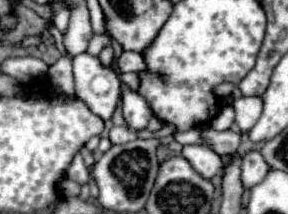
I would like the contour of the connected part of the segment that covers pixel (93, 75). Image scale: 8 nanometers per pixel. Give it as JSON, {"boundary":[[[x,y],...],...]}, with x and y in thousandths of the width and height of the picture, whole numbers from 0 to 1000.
{"boundary":[[[264,257],[257,285],[264,453],[361,565],[389,547],[417,463],[417,369],[396,322],[368,322],[319,257]]]}

